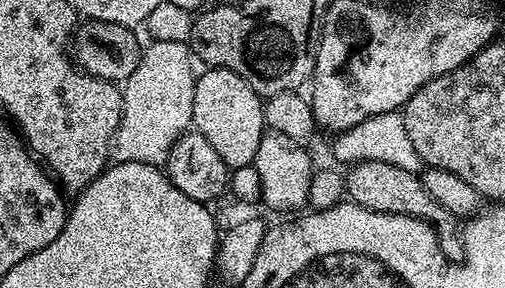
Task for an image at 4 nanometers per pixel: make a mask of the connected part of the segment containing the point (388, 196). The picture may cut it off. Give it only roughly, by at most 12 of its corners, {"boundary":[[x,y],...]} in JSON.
{"boundary":[[360,162],[345,195],[373,212],[415,216],[434,227],[451,264],[466,258],[459,217],[418,172]]}

